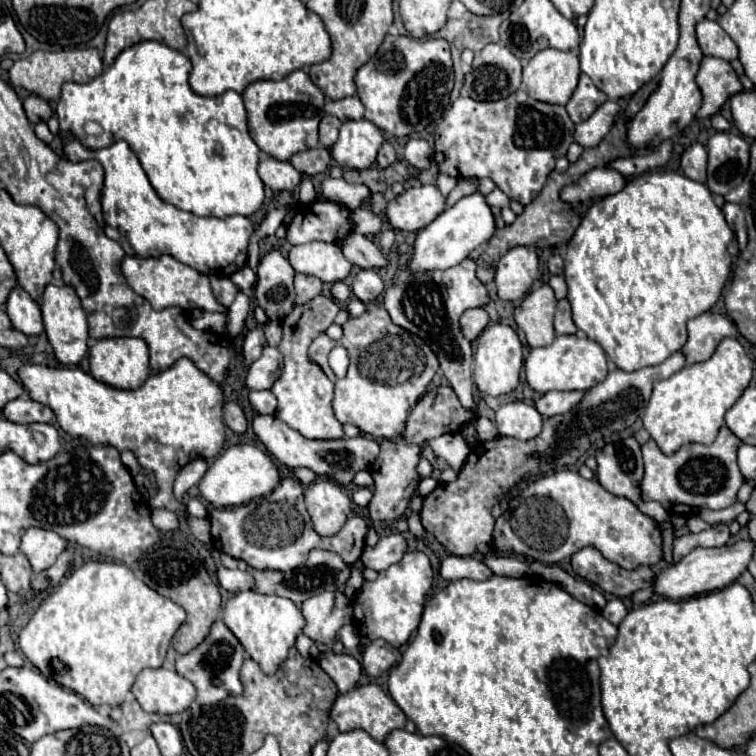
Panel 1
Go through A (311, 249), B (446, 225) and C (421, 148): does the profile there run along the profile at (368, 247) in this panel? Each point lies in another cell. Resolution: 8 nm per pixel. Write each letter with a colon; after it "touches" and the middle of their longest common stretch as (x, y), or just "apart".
A: touches (346, 258)
B: apart
C: apart

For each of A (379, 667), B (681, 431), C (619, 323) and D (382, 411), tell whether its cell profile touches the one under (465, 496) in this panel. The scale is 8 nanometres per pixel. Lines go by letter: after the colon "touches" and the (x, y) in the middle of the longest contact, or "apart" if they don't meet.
A: apart
B: touches (652, 387)
C: touches (647, 366)
D: apart

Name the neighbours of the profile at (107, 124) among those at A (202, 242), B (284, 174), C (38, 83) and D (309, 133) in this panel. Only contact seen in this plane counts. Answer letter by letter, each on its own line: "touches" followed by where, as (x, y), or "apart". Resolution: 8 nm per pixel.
A: touches (150, 182)
B: touches (259, 175)
C: touches (76, 82)
D: touches (247, 125)

